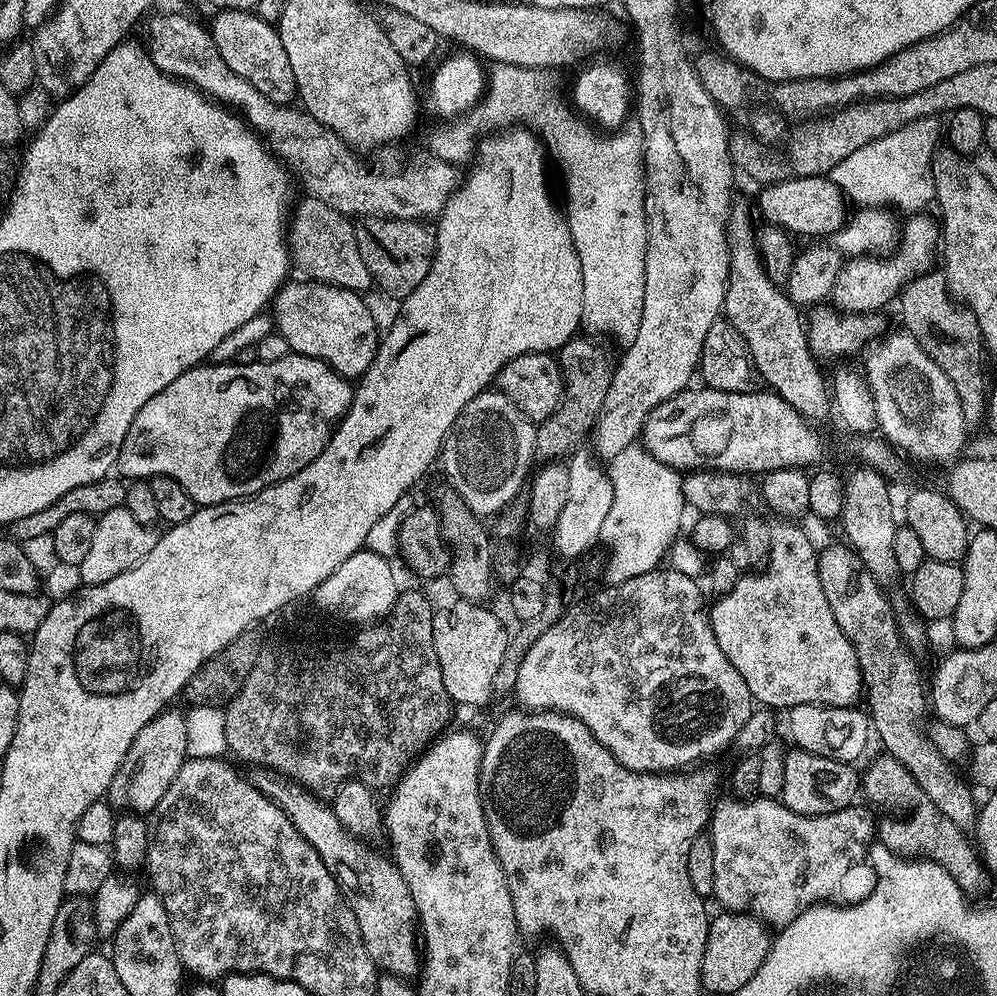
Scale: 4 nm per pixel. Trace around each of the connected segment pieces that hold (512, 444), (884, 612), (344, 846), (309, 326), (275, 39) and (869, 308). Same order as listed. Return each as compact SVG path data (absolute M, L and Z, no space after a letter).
M485 390L466 402L462 414L458 414L446 434L438 460L441 465L444 463L444 472L448 475L447 483L459 494L462 502L470 506L473 514L481 518L492 518L521 495L520 486L523 482L525 485L529 479L528 467L532 464L535 452L533 421L522 410L518 410L518 406L514 406L514 402L510 402L510 398L506 398L503 392Z
M844 542L832 544L819 553L818 578L822 594L826 594L826 602L830 602L830 610L834 610L838 626L842 626L842 634L846 634L854 646L864 678L866 700L868 696L870 724L875 739L877 736L884 747L881 749L910 770L926 798L930 798L950 822L961 826L975 825L978 800L972 797L969 781L952 772L953 765L940 753L938 746L928 740L925 727L918 724L924 704L926 708L926 686L920 682L912 654L902 641L892 604L880 593L881 583L874 576L862 574L859 558Z
M272 778L266 784L266 791L294 822L298 832L314 846L314 850L318 850L326 870L336 877L340 893L350 910L354 910L354 918L358 918L360 937L377 969L407 980L417 977L422 966L422 952L418 947L418 917L414 898L395 863L389 859L383 860L366 849L369 847L345 831L327 803L305 791L299 784Z
M299 279L293 284L285 283L274 296L270 312L274 317L275 331L286 338L289 349L295 355L318 358L345 378L363 376L370 362L374 362L378 343L376 320L364 301L365 297L333 284Z
M220 10L215 15L212 24L210 23L210 31L213 42L218 46L218 54L222 54L226 66L230 66L230 70L234 70L238 78L246 78L246 82L250 82L250 86L254 86L258 94L266 94L270 102L291 105L297 99L294 69L290 67L290 58L282 47L277 25L262 22L262 18L258 18L252 10Z
M912 214L904 224L904 233L900 236L900 245L892 257L884 254L868 254L872 256L856 256L853 260L845 259L834 282L831 301L841 310L850 314L876 314L888 303L895 301L906 285L924 273L933 271L932 259L937 259L938 245L942 240L942 228L935 219L924 216L928 214Z

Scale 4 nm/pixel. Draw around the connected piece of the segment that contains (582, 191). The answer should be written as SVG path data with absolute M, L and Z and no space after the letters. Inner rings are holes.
M556 108L556 116L546 122L542 132L545 141L550 140L557 160L564 167L564 192L568 195L566 215L570 226L570 238L574 238L574 250L578 250L578 262L582 262L582 318L583 331L589 337L609 336L619 346L634 342L638 334L638 322L642 322L642 298L646 290L646 242L648 219L644 209L644 149L639 131L622 130L619 139L600 140L592 136L580 120L572 120L568 112Z

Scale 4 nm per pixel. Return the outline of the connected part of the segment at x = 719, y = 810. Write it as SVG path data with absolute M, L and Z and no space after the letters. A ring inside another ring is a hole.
M728 798L725 804L717 803L712 809L710 817L710 835L714 846L714 886L712 896L721 905L721 909L730 912L746 912L756 917L757 920L773 929L779 930L786 927L798 914L802 914L806 909L819 906L833 899L832 895L840 888L840 883L848 876L848 871L859 862L860 859L867 857L870 852L870 845L874 840L874 816L864 808L849 806L838 810L829 816L803 816L794 810L790 810L779 799L776 798Z

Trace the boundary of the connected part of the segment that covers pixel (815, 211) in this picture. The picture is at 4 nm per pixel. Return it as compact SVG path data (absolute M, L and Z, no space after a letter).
M797 176L761 187L759 191L764 220L797 237L832 236L848 220L849 201L828 176Z

